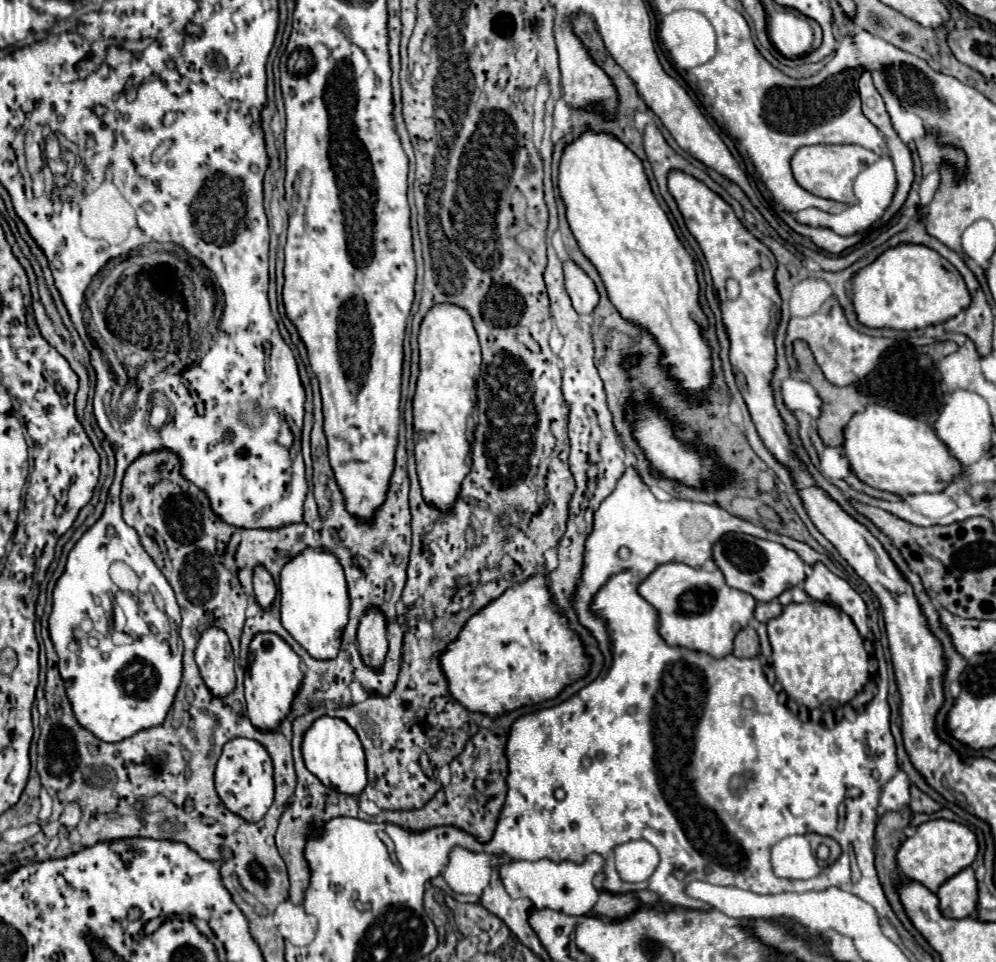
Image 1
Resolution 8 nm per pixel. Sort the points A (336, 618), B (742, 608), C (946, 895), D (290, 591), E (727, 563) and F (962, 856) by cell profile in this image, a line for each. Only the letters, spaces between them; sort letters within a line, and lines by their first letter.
A D
B
C
E
F

